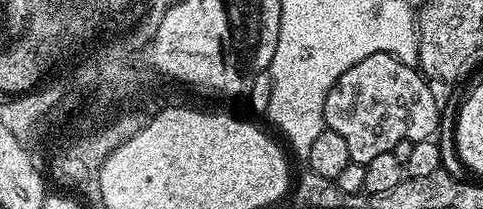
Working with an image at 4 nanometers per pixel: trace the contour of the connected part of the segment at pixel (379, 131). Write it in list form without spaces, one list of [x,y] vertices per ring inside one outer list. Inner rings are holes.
[[[371,53],[371,57],[363,57],[359,65],[351,65],[351,69],[347,69],[347,73],[343,73],[339,81],[335,81],[331,93],[327,93],[325,126],[343,137],[352,162],[367,164],[371,157],[393,151],[399,141],[408,140],[414,144],[436,136],[441,111],[437,108],[437,99],[429,87],[432,87],[430,80],[426,79],[417,67],[408,67],[403,61],[399,61],[396,55]]]

